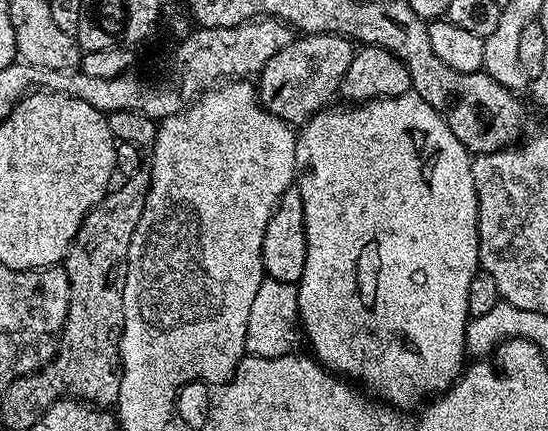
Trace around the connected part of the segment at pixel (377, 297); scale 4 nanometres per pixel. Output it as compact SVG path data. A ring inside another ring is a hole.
M414 91L402 93L396 97L378 97L376 101L365 101L356 104L351 109L335 109L336 107L328 107L319 113L315 113L307 120L305 124L298 130L295 139L295 180L294 184L299 185L298 200L303 202L303 226L305 227L305 239L307 240L307 254L305 255L305 271L301 275L301 279L297 282L299 290L299 324L301 326L302 336L311 344L310 352L316 361L324 369L331 370L332 373L344 378L350 379L352 382L360 381L364 385L362 388L368 394L376 393L380 402L386 403L388 406L394 407L399 411L411 411L420 404L424 399L434 398L436 395L442 395L459 380L465 368L465 331L467 330L469 307L469 283L473 283L473 275L480 272L479 264L479 228L477 227L477 195L473 187L473 171L471 163L472 154L467 152L466 147L461 143L461 139L457 139L457 135L453 135L453 131L449 131L449 127L445 123L445 119L441 119L441 115L433 107L429 107L429 103L425 103L425 99L421 99L421 95L417 95Z

